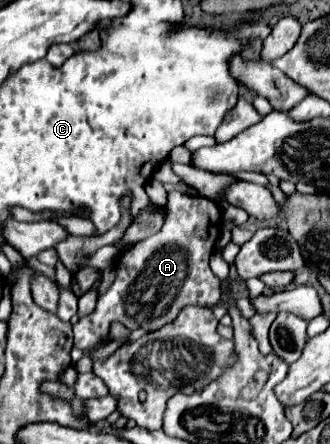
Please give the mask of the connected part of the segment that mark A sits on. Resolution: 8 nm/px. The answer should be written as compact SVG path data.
M169 190L167 204L165 204L163 228L155 236L149 236L149 238L133 244L133 248L129 248L127 252L119 254L119 258L115 260L117 276L115 276L113 284L107 288L107 292L99 294L95 310L87 316L81 316L79 322L73 326L75 346L81 350L97 346L103 338L109 336L111 322L121 322L131 332L137 328L151 332L151 330L159 330L163 324L173 322L175 316L179 316L179 312L185 306L193 304L193 306L213 308L221 300L221 288L219 288L219 278L209 268L209 256L215 250L215 242L221 234L221 226L223 226L221 210L215 202L211 202L203 196L187 196L183 192Z

